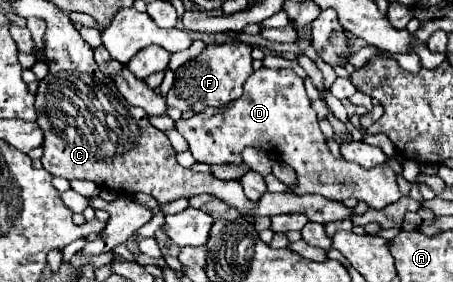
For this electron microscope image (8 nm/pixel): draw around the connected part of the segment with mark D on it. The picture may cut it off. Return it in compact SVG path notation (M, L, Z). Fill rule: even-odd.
M261 68L253 72L245 82L245 92L241 98L231 102L227 110L203 110L203 114L195 114L189 120L179 120L177 128L181 136L187 140L189 150L197 162L205 164L241 164L241 152L247 146L255 146L267 152L275 152L279 160L289 164L295 170L297 182L295 188L289 188L295 194L319 194L327 200L341 202L345 198L357 198L359 202L367 202L369 208L381 210L401 198L401 190L397 186L397 176L391 166L377 166L377 168L363 168L357 162L349 162L345 158L335 158L321 132L315 132L317 114L311 108L311 100L305 94L303 80L293 70L269 70Z

